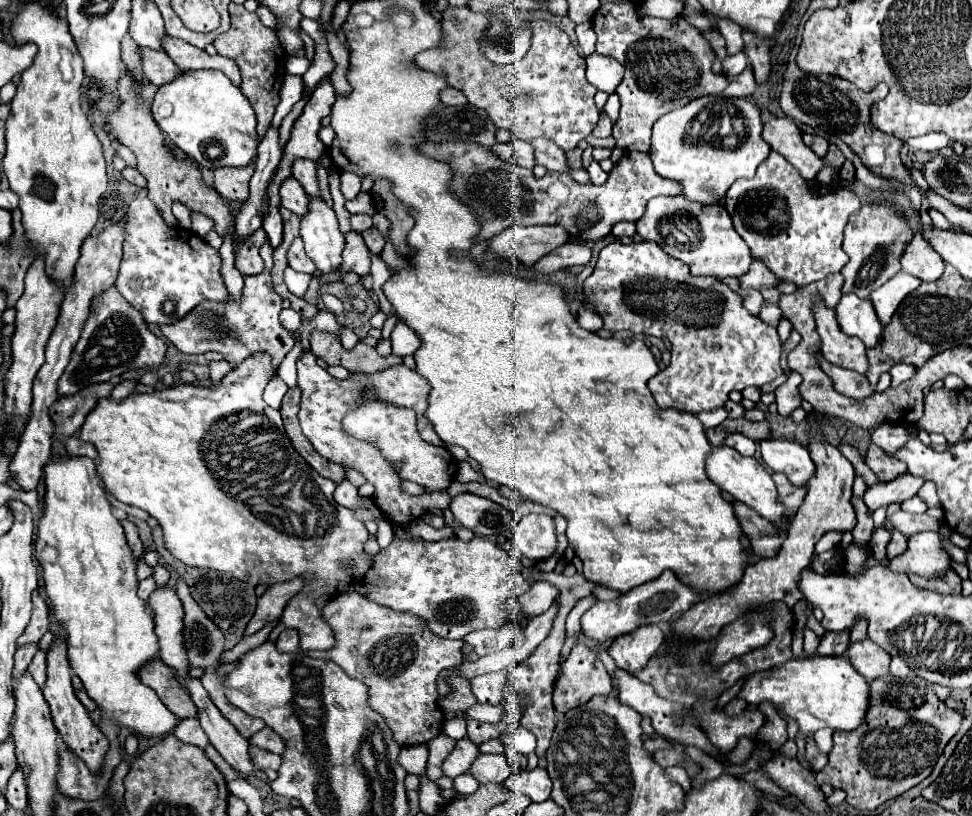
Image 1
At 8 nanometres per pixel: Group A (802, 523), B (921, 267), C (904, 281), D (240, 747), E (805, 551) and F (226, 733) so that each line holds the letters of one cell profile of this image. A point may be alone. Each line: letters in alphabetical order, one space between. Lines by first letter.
A E
B
C
D F

